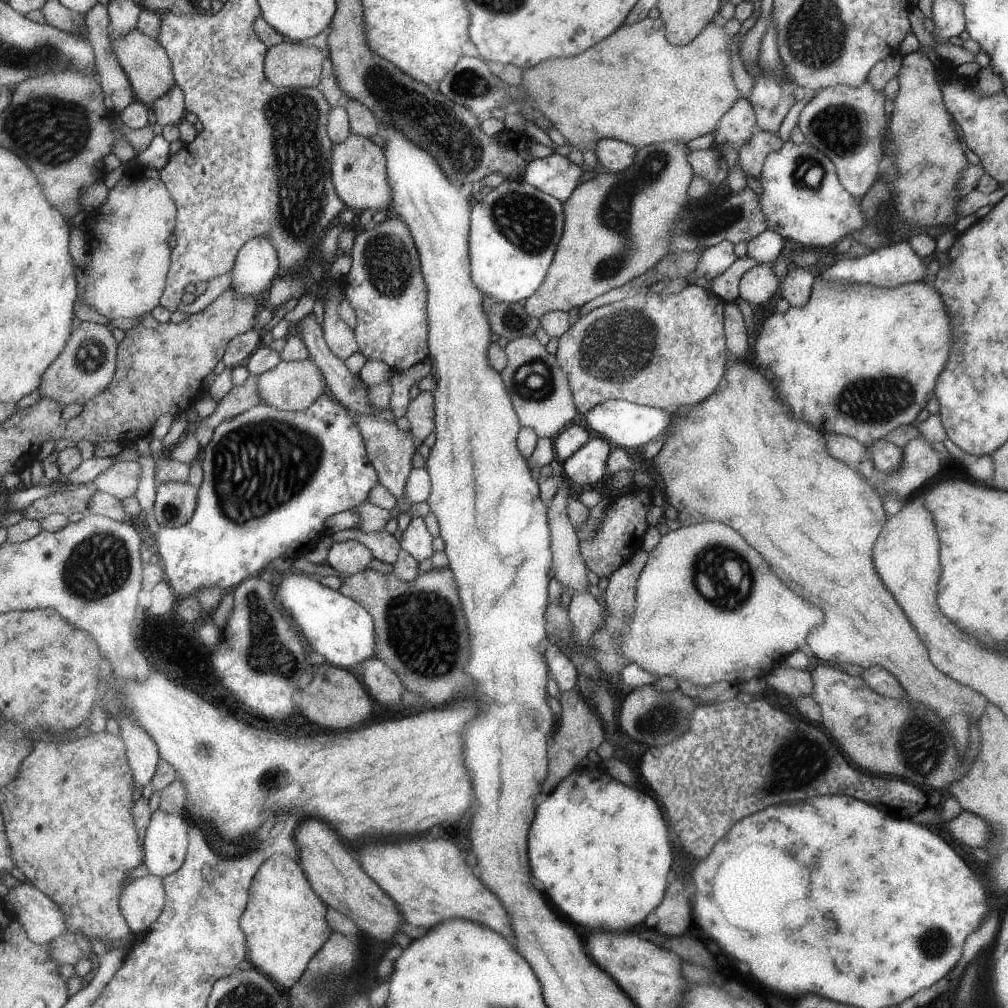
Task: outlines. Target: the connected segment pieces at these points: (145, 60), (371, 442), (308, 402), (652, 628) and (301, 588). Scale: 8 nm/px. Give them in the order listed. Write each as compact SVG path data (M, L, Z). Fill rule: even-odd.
M138 28L130 30L124 38L116 38L113 41L114 50L118 52L118 58L120 58L122 66L124 66L124 70L126 70L126 78L131 82L135 100L152 107L157 99L162 94L166 94L168 90L171 90L176 83L169 53L166 52L157 39L142 34Z
M349 409L347 411L351 417L354 417L358 428L361 429L362 438L365 440L366 452L369 453L370 462L378 471L379 482L394 494L394 498L396 498L396 502L400 506L400 512L409 514L412 502L406 498L404 488L408 474L414 467L414 455L417 453L412 432L410 430L407 432L400 430L396 426L396 421L390 422L390 420L380 420L380 418L366 416L366 414L356 414L356 412L350 412Z
M310 357L302 361L280 361L258 378L258 394L262 403L282 411L300 411L312 406L328 392L328 382L318 364Z
M704 521L698 524L682 526L676 530L668 531L667 534L661 536L658 545L648 553L648 560L638 577L638 586L636 589L636 606L632 610L632 616L630 620L626 622L628 624L628 632L623 634L622 644L620 644L620 650L624 654L624 658L630 663L640 664L642 670L646 668L646 672L654 674L662 678L662 676L668 676L668 678L676 678L677 683L684 682L684 680L690 680L692 684L696 686L710 686L714 682L720 682L726 680L734 685L742 684L754 676L764 677L768 675L774 667L779 666L780 662L792 654L795 650L807 644L810 632L813 628L820 626L824 621L824 613L820 608L810 604L807 598L798 596L794 590L790 590L780 578L778 574L774 574L770 570L770 566L766 564L766 560L754 550L748 546L748 542L736 532L732 530L730 526L722 524L722 522L710 522Z
M308 574L284 575L278 588L282 606L302 628L311 650L324 656L331 665L354 671L364 660L374 657L377 633L374 632L373 616L358 601L344 596L339 590L323 585L316 576Z

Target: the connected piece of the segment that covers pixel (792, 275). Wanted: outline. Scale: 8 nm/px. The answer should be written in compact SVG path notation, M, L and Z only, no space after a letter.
M788 267L781 284L781 296L788 300L790 306L802 308L813 292L814 280L808 269Z

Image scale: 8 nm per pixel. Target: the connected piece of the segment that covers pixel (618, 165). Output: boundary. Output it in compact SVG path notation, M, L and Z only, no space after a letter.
M602 138L596 142L596 146L597 161L610 174L618 174L618 172L626 170L637 158L634 145L616 138Z

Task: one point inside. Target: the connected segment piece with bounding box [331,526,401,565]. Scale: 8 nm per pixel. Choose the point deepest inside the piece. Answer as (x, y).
(385, 547)

